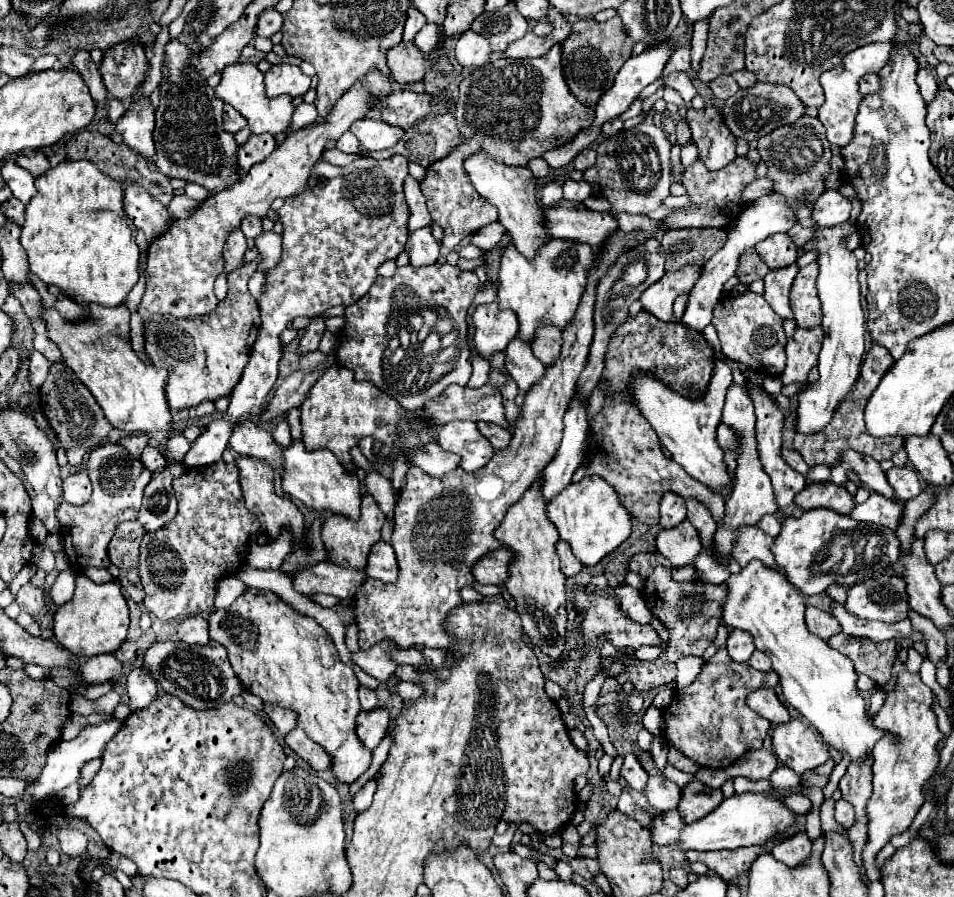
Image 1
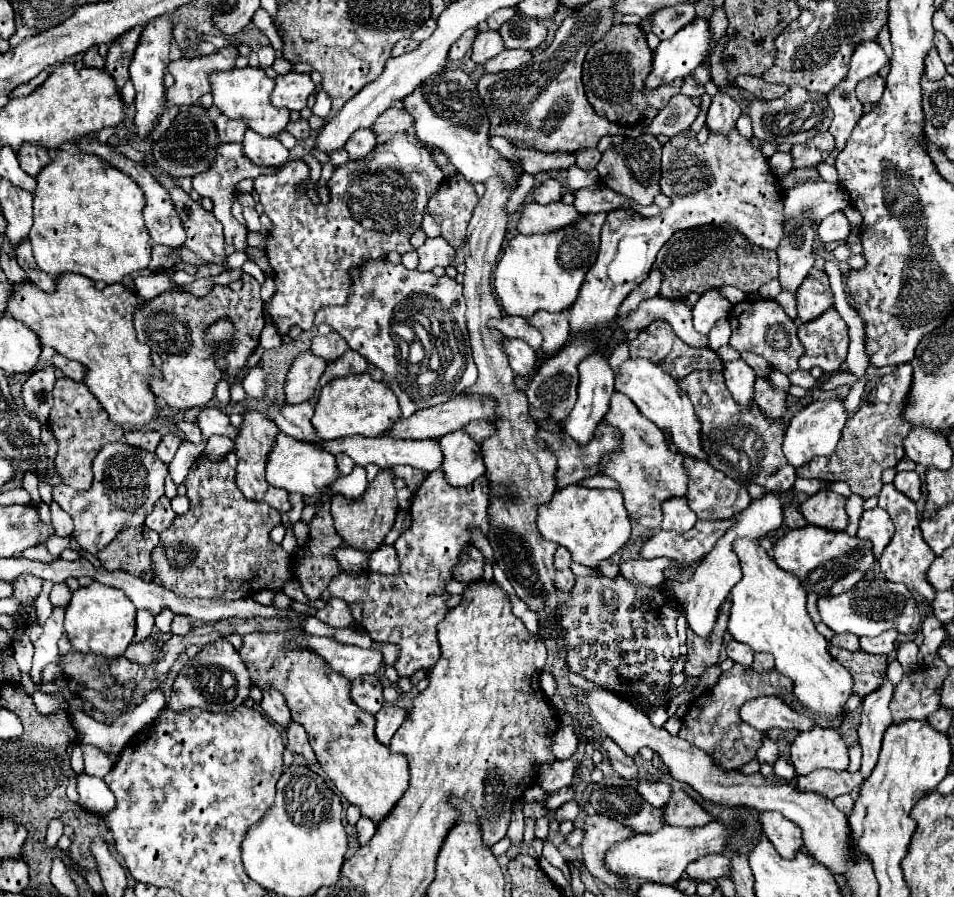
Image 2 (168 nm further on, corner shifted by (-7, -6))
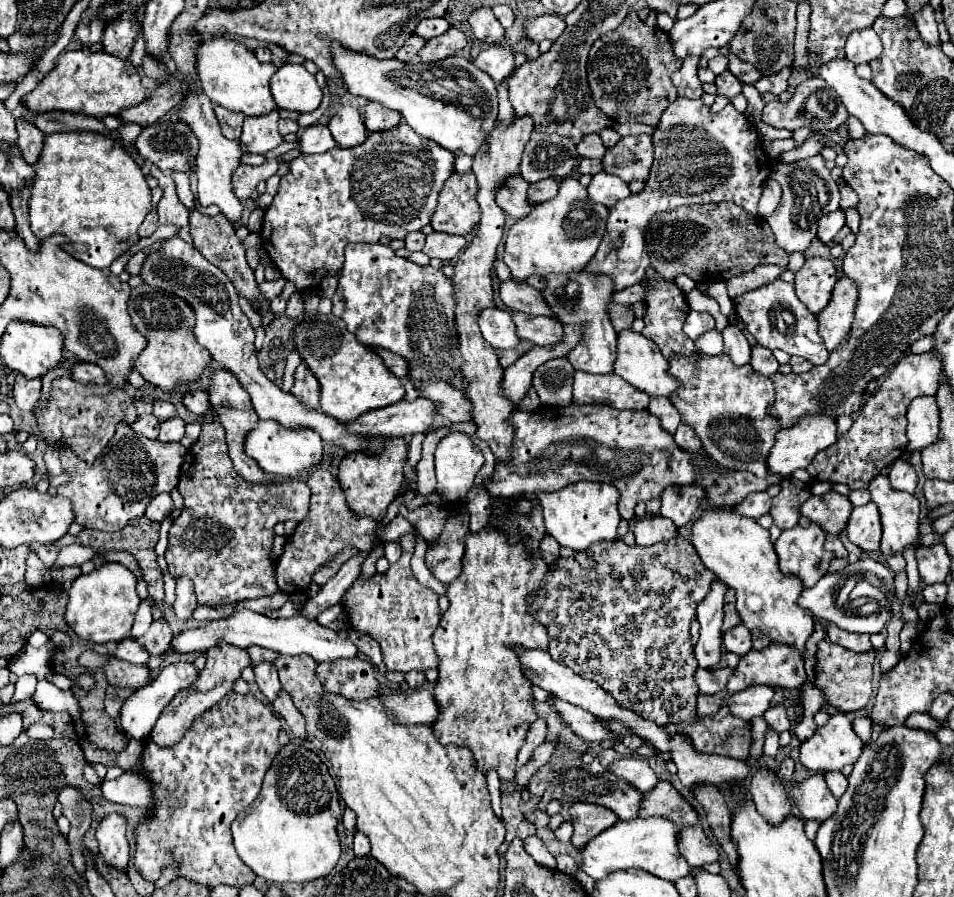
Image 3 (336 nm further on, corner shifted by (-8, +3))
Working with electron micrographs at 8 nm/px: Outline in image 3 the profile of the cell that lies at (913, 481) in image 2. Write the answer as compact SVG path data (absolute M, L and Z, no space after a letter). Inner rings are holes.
M898 459L898 461L894 461L894 463L890 465L888 477L890 477L890 483L892 483L894 489L906 491L906 493L914 493L916 483L918 483L914 467L912 467L910 463L902 461L902 459Z

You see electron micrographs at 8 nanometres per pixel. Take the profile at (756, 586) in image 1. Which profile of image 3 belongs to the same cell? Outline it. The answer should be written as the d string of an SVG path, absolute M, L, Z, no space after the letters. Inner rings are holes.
M708 509L692 525L692 545L702 563L716 573L728 587L736 591L736 611L746 629L760 629L774 643L790 645L804 657L806 641L814 631L810 611L796 605L802 593L802 581L794 575L782 573L778 557L770 541L770 533L762 529L756 519L746 519L730 509Z

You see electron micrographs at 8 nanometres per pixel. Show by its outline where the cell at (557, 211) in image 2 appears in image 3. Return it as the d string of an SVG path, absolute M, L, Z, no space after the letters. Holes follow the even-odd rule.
M520 175L510 177L506 181L506 185L500 187L500 191L498 191L498 205L512 219L524 219L536 207L536 203L530 203L528 193L526 193L526 181Z

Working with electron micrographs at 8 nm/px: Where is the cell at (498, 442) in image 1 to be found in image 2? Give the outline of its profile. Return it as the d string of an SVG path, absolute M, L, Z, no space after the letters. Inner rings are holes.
M475 420L475 422L465 424L463 430L465 430L465 432L467 432L475 442L481 442L481 440L485 440L485 438L491 436L493 426L491 426L487 420Z

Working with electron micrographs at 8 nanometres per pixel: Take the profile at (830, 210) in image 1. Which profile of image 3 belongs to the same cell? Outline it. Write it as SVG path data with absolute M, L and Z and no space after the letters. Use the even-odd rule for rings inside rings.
M836 209L828 215L824 215L818 221L818 239L822 239L824 243L830 243L834 239L834 235L846 225L846 217L842 209Z

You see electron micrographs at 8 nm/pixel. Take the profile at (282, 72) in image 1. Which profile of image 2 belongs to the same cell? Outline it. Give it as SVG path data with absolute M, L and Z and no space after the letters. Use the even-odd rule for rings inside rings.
M289 72L289 74L277 76L275 82L277 84L271 92L271 102L277 108L287 108L287 110L301 112L307 106L307 98L315 90L315 84L309 74Z

